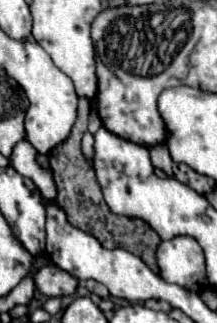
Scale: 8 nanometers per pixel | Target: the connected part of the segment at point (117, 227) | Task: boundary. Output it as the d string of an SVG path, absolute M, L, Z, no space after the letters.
M79 98L77 120L73 124L71 134L47 154L51 172L53 172L53 180L55 180L57 192L59 192L57 204L65 210L65 214L73 226L77 226L79 230L85 230L87 234L93 234L101 242L101 246L125 248L131 254L137 254L153 272L159 272L157 264L155 264L155 250L161 242L159 234L141 218L125 218L125 216L117 216L109 210L109 206L103 200L101 186L95 178L95 170L91 168L87 158L81 154L81 136L87 130L87 116L89 116L89 102L87 102L87 98Z

